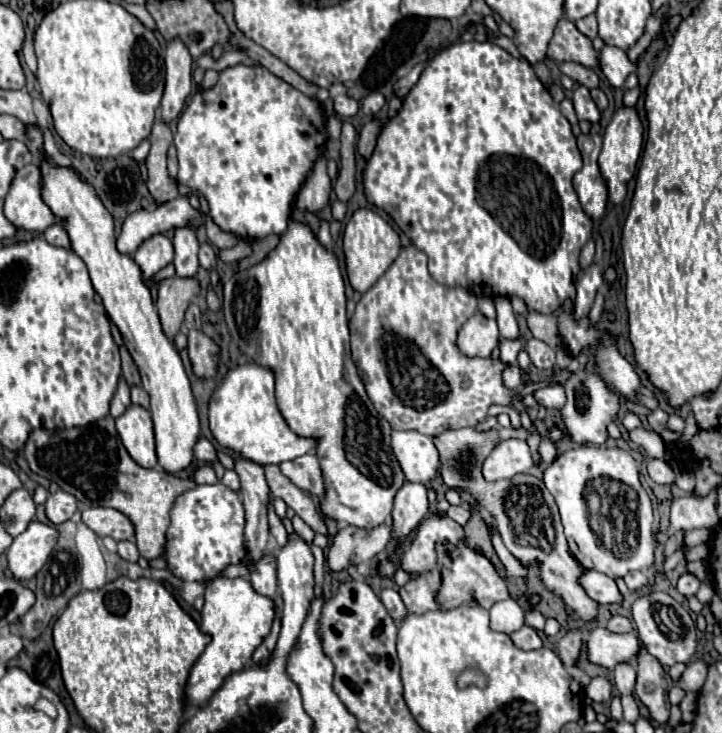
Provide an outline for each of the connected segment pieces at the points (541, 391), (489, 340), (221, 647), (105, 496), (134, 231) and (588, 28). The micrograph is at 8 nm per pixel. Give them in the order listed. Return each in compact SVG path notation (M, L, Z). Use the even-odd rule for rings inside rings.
M557 384L557 386L545 386L545 388L537 388L533 392L533 398L539 406L545 406L545 408L555 408L559 410L563 404L565 404L565 392L563 392L563 386Z
M481 312L473 314L457 332L457 348L469 356L469 358L489 358L495 350L495 346L499 344L499 330L497 330L497 322L491 318L485 318Z
M219 576L207 586L205 606L201 610L201 632L209 634L211 642L189 672L185 684L185 708L205 704L213 692L221 688L221 680L225 680L229 672L239 672L251 662L257 644L269 634L273 618L273 600L257 594L247 578Z
M105 416L95 424L71 430L31 430L23 454L31 470L39 476L49 478L59 484L65 492L73 494L85 506L109 506L125 512L135 526L137 548L141 556L155 560L161 558L167 544L167 528L171 524L171 508L175 500L187 490L195 488L193 480L177 478L159 468L139 466L119 440L115 430L115 420Z
M179 196L171 202L157 206L157 210L153 212L137 210L129 214L123 222L123 228L115 244L121 254L131 256L141 246L141 242L145 242L149 236L163 234L169 228L179 228L185 224L201 226L203 220L201 214L189 204L189 200L185 196Z
M591 14L591 16L585 16L585 18L581 18L581 20L577 20L575 22L575 26L579 28L579 32L581 34L585 34L587 38L597 38L597 20L595 20L595 14Z

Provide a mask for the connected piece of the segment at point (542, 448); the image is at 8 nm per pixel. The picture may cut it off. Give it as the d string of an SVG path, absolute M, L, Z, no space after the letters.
M542 440L539 445L539 453L543 461L545 462L553 462L553 460L557 457L557 450L554 444Z

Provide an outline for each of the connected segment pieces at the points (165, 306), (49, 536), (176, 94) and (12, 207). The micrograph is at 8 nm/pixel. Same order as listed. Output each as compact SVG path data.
M165 278L157 284L157 310L161 318L163 332L169 340L175 338L183 324L183 316L187 306L191 304L193 296L199 294L199 280L197 278Z
M31 520L27 530L15 536L7 550L9 572L13 572L17 580L33 578L43 568L47 556L57 544L57 538L59 538L59 532L53 524Z
M173 40L167 46L165 54L165 90L161 98L161 116L163 122L173 122L179 118L187 96L191 94L193 88L193 58L185 44L181 40Z
M37 162L23 166L11 182L5 200L5 216L21 230L43 232L53 224L63 224L63 218L51 212L41 198L41 170Z

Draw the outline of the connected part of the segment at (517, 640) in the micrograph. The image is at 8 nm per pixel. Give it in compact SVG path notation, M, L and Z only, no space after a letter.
M523 624L517 632L509 634L509 638L511 638L513 644L515 644L517 648L521 648L521 650L537 650L537 648L543 646L539 634L537 634L533 628L529 628L527 624Z

